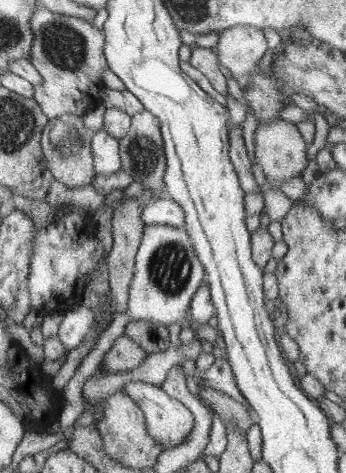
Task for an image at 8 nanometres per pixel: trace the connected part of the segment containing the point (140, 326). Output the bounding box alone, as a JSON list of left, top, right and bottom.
[123,320,171,354]

